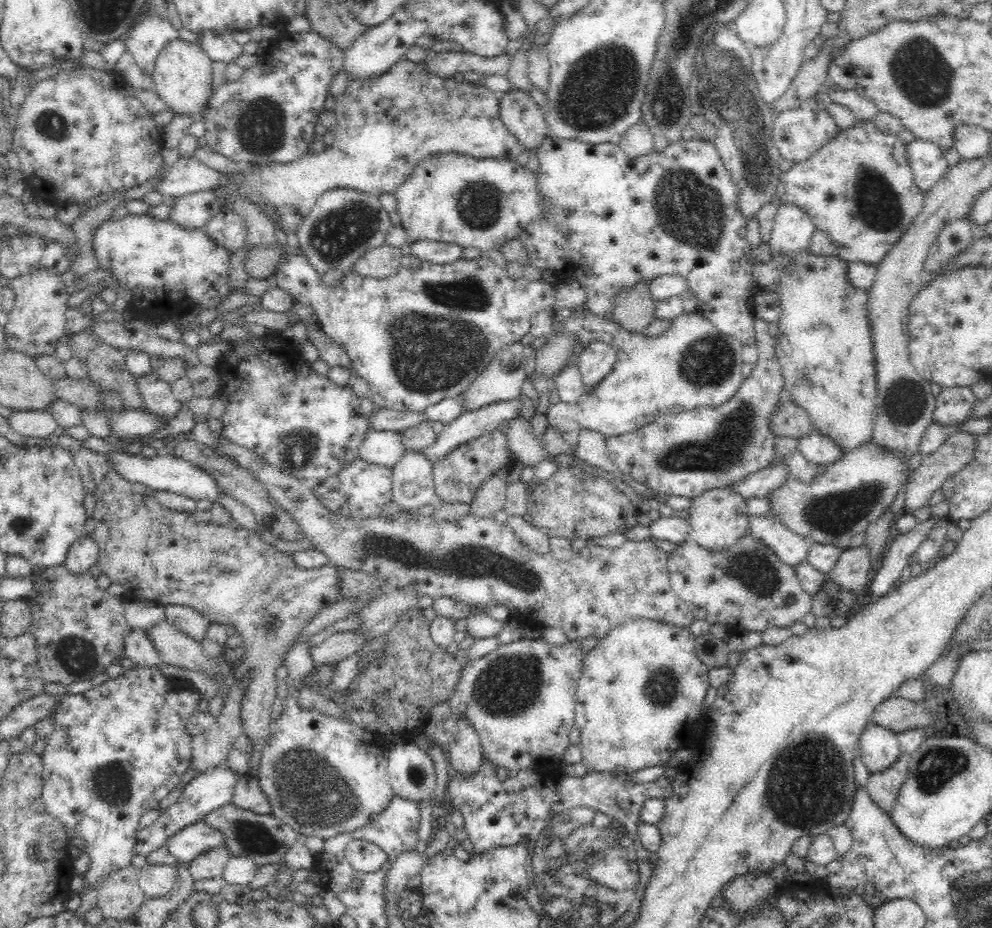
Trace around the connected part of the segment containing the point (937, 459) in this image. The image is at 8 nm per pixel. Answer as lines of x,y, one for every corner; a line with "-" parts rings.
955,432
948,437
939,449
923,457
921,465
911,473
907,480
903,512
913,513
914,510
928,504
932,493
938,488
942,488
946,479
957,473
972,458
976,441
975,435

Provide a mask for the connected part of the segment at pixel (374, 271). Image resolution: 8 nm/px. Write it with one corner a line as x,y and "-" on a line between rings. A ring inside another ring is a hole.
388,244
366,252
355,262
353,270
360,275
372,278
388,278
394,274
400,266
403,257
401,248
393,248

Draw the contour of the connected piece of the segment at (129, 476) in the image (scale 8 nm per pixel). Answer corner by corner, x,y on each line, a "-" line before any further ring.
112,452
106,455
112,463
112,470
116,470
118,474
122,475
124,479
134,482
142,482
147,486
148,491
168,491
174,494
181,494
182,496
197,500
210,500
212,503
218,503
223,492
220,485
216,483
216,479
202,467
184,460
174,454
167,456
158,454
152,458
146,458
139,454

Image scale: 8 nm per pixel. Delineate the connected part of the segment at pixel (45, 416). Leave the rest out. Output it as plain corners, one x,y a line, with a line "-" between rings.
44,409
18,411
8,419
8,423
18,434
36,440
55,436
61,432
56,419

